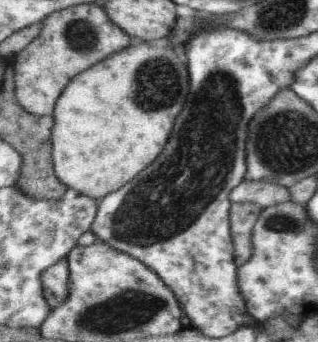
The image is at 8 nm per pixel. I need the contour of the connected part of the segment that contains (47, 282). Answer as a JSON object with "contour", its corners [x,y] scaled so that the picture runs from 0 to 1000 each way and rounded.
{"contour":[[[189,754],[176,775],[135,792],[126,830],[138,845],[138,871],[157,886],[160,901],[195,895],[214,868],[214,813],[220,784],[211,754]]]}

